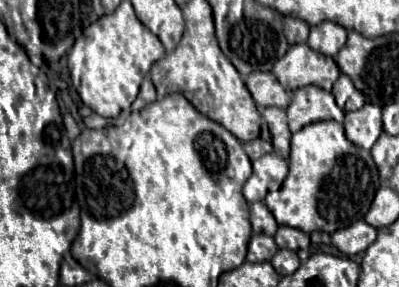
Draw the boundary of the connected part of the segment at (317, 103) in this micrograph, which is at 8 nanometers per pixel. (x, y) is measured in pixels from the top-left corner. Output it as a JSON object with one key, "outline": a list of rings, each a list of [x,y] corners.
{"outline":[[[300,87],[294,91],[292,103],[286,109],[288,115],[288,125],[290,131],[296,133],[302,127],[316,123],[316,121],[324,121],[324,119],[334,119],[338,123],[342,123],[344,119],[344,111],[336,105],[334,97],[330,91],[324,91],[320,87]]]}

